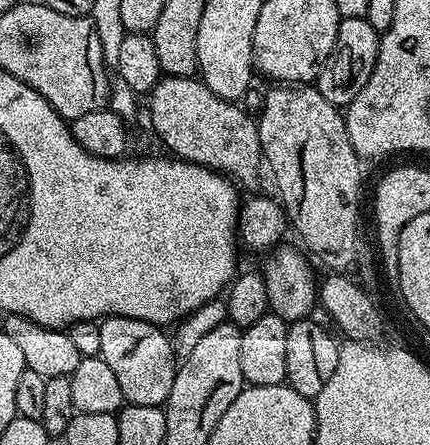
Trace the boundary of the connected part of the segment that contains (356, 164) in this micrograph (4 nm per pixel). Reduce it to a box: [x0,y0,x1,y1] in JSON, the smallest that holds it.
[256,85,363,274]

